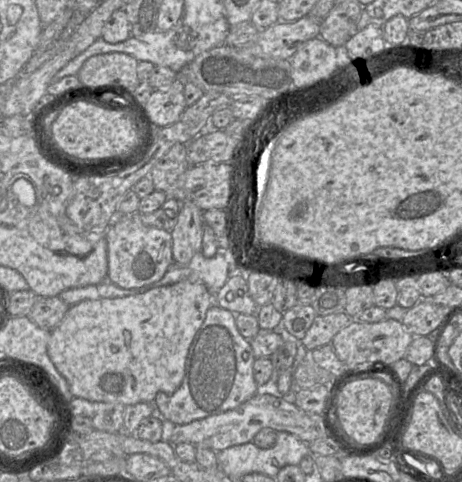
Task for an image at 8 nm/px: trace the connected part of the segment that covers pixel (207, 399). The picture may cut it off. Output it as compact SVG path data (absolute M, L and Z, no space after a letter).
M212 304L207 310L205 320L189 347L182 383L171 394L158 392L155 396L154 406L156 413L168 425L187 424L197 419L237 408L259 392L253 372L256 357L250 342L240 334L236 326L235 316L237 314L242 313L232 313L218 306L218 304Z

